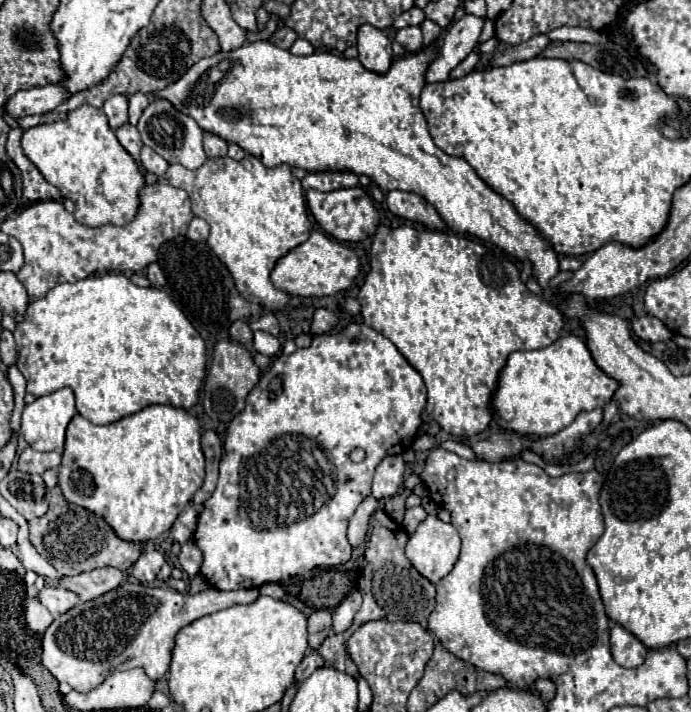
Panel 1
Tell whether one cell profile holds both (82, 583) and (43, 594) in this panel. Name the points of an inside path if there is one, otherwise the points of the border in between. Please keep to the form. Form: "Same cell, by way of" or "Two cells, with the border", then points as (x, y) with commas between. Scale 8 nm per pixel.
Two cells, with the border (56, 583), (61, 588), (64, 588), (65, 590), (70, 590), (71, 592), (73, 592), (73, 594), (78, 595), (79, 600), (81, 602)

